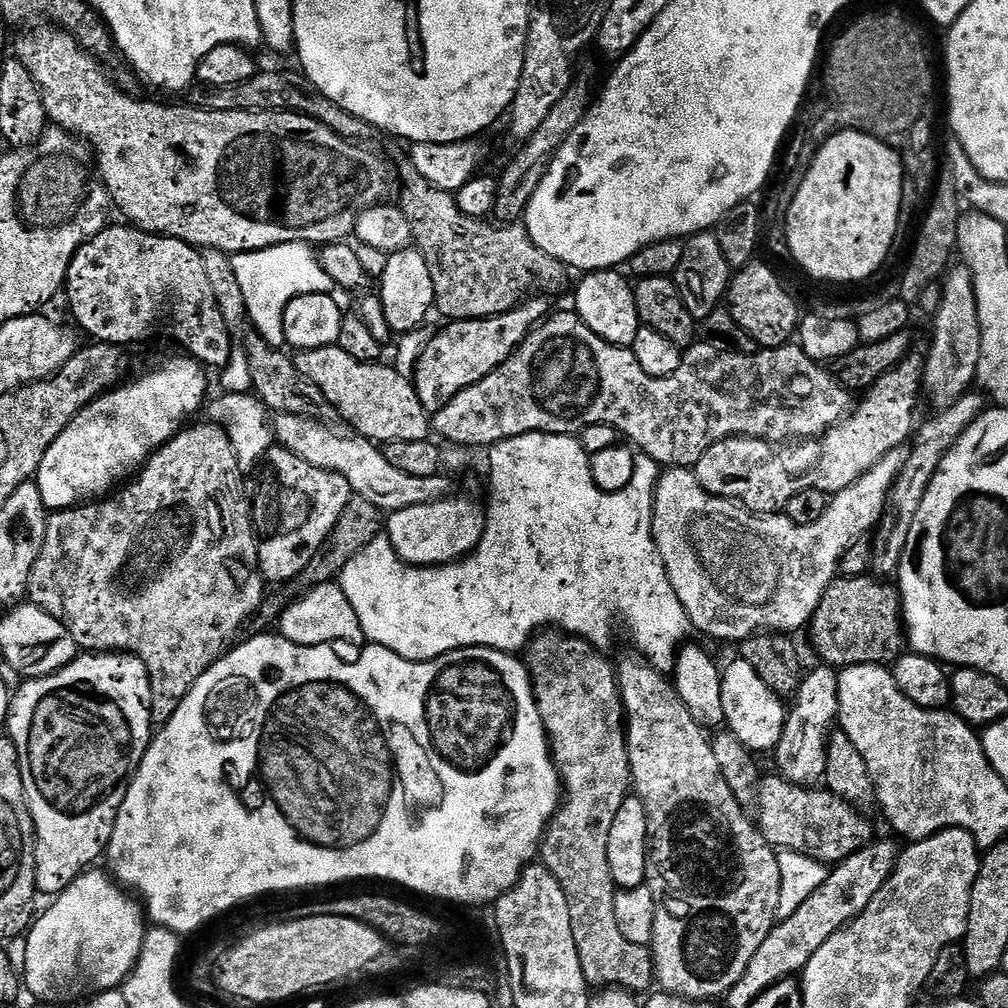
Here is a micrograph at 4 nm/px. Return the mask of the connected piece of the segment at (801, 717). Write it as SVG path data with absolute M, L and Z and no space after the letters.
M824 664L819 667L803 677L793 697L794 704L785 715L782 738L774 750L779 775L797 786L812 786L823 779L828 737L838 718L837 671Z

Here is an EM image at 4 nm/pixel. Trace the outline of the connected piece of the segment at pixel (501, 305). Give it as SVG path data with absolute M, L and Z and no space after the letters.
M411 162L404 164L404 169L398 172L398 192L400 188L400 200L398 199L398 207L402 210L402 214L406 214L406 218L412 227L412 239L415 247L419 248L420 253L426 258L426 266L430 266L430 278L434 282L434 298L436 299L435 311L441 312L445 316L445 321L454 320L485 320L491 316L501 316L510 310L514 310L518 305L529 299L533 293L549 294L548 292L560 292L568 284L569 269L558 258L554 258L550 254L546 254L546 250L538 250L538 246L534 246L534 242L530 238L530 234L524 229L523 223L501 224L499 222L491 222L487 219L475 220L466 214L462 214L462 210L458 210L458 202L453 193L446 190L438 190L438 186L430 186L430 182L426 178L422 178L422 174L418 174L418 170L414 170Z

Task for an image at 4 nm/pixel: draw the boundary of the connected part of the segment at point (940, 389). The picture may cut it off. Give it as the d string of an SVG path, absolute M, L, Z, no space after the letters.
M960 262L949 267L940 288L940 304L932 324L932 345L924 361L924 388L932 399L933 409L952 408L976 384L978 358L982 354L982 334L978 322L978 298L972 270Z

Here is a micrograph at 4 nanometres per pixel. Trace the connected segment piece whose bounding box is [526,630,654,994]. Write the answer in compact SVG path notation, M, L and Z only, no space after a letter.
M541 630L528 641L526 649L526 663L528 665L528 677L532 680L532 693L538 706L538 714L544 723L544 729L548 735L548 746L552 749L552 761L556 764L556 773L560 775L562 785L562 803L552 815L552 821L544 831L544 838L538 845L538 860L545 868L558 878L558 886L562 886L562 894L566 896L566 906L570 906L570 930L574 930L574 946L578 950L578 962L582 964L582 974L586 982L596 990L606 988L623 988L633 994L647 993L648 987L654 984L654 969L652 966L652 953L643 944L626 942L622 930L618 930L618 922L614 922L614 898L617 894L615 882L610 878L610 864L606 858L606 845L610 842L610 826L614 826L614 817L622 806L622 802L633 791L632 771L630 770L630 758L628 757L628 738L626 735L626 717L624 715L624 702L620 698L620 685L618 672L607 660L605 653L596 648L590 642L586 642L580 636L572 636L569 632L559 630Z

